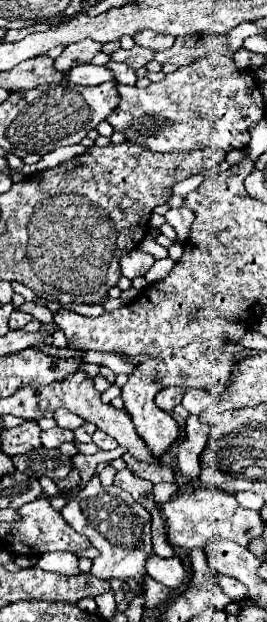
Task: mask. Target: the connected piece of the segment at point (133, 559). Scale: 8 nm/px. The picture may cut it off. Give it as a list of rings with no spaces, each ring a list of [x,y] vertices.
[[[92,476],[92,480],[80,490],[68,504],[60,510],[64,520],[78,532],[84,534],[90,544],[100,550],[100,556],[94,560],[92,574],[98,578],[132,578],[142,588],[146,578],[146,560],[152,554],[150,540],[150,514],[134,502],[134,498],[118,490],[116,486],[102,488],[100,478]]]

